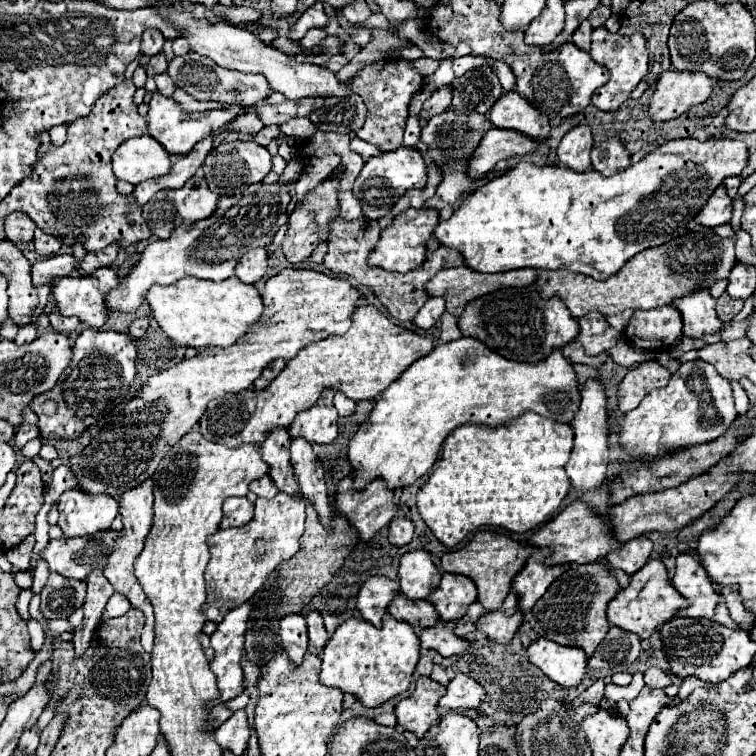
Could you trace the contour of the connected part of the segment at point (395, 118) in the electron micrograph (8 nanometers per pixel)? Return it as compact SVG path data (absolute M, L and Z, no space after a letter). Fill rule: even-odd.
M386 58L362 68L352 80L352 90L364 98L364 104L368 104L368 120L356 132L356 136L380 146L384 152L402 146L402 134L408 120L408 104L412 96L422 88L422 80L424 76L420 76L408 60Z

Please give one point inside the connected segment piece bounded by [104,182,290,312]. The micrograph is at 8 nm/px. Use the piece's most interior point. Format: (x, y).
(210, 249)

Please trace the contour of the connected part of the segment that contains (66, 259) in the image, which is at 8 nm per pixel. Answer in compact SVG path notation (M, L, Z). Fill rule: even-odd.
M54 254L50 258L38 260L32 266L32 280L36 286L44 284L44 280L48 280L48 276L68 276L72 272L78 270L76 258L72 254Z

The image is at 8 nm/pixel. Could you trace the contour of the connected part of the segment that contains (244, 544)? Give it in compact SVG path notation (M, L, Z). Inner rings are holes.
M278 492L270 500L258 498L254 504L252 522L248 522L246 526L234 528L234 530L218 530L214 536L208 538L212 558L204 572L206 610L202 606L202 614L206 616L206 620L212 620L218 624L232 608L252 598L252 594L264 584L268 574L280 562L292 558L298 552L300 536L304 534L306 504L308 500L304 496L290 496L286 492Z

